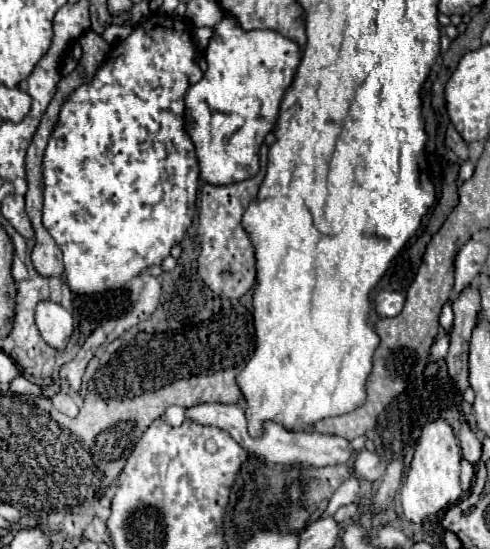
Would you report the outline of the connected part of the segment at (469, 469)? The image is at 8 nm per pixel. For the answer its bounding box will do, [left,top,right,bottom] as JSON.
[460,458,474,492]

